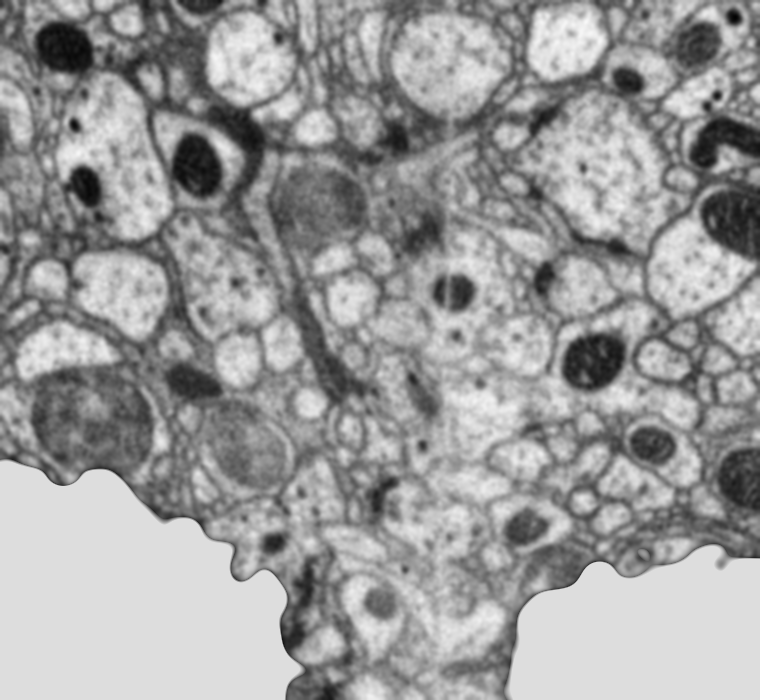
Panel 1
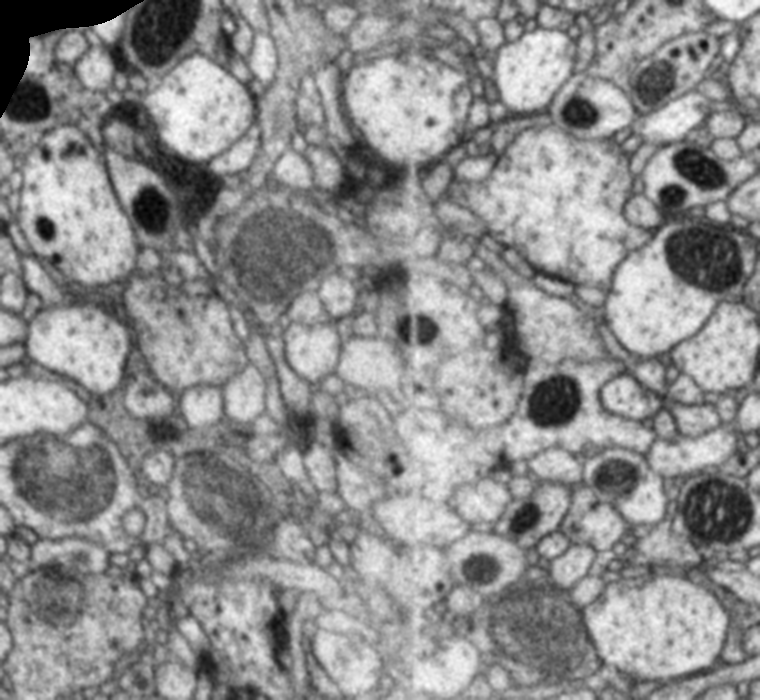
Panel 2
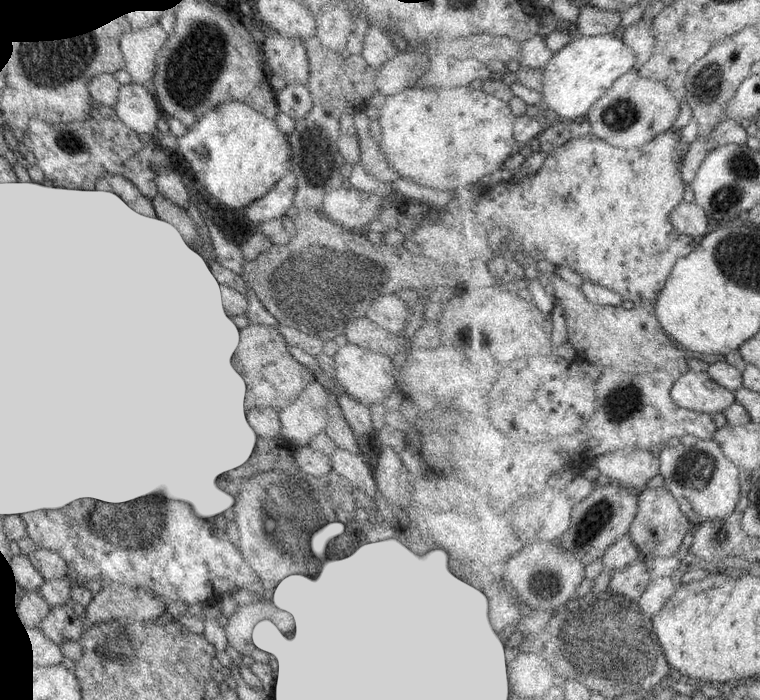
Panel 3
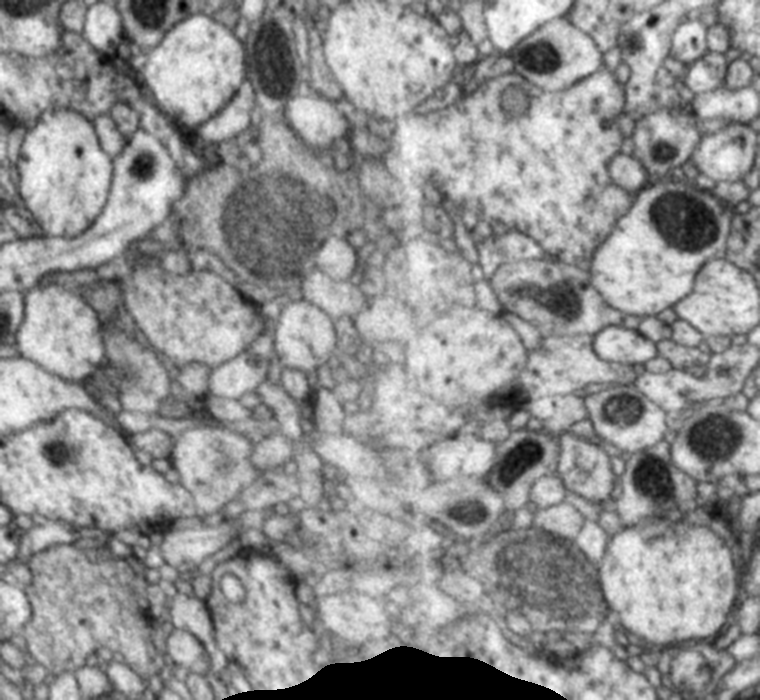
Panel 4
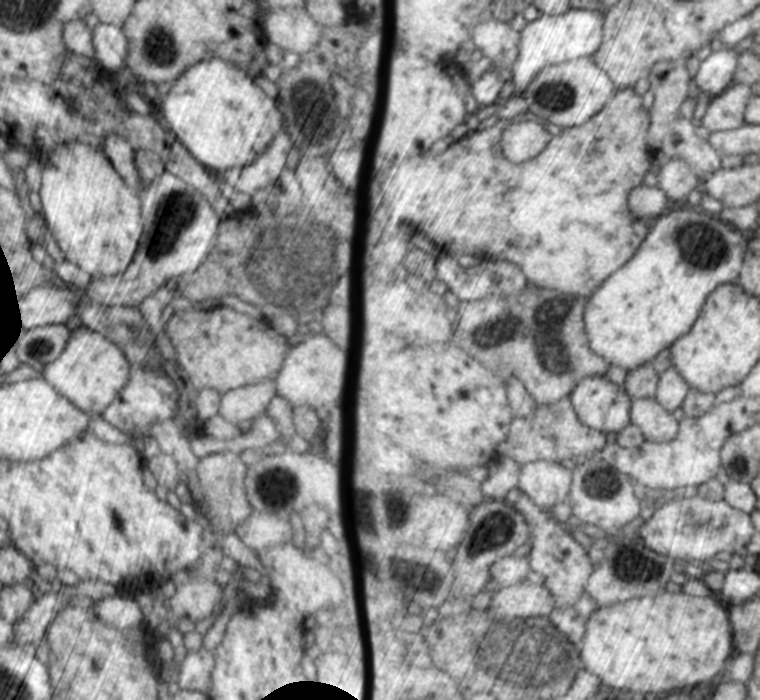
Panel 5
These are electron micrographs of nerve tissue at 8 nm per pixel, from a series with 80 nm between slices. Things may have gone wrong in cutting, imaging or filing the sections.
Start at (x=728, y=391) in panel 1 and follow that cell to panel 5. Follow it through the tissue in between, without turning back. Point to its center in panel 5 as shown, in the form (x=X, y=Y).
(x=656, y=424)

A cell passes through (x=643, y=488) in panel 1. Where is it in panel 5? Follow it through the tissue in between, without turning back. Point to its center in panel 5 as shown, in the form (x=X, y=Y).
(x=559, y=558)

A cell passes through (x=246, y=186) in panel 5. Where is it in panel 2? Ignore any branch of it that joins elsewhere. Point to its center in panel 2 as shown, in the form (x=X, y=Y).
(x=239, y=157)

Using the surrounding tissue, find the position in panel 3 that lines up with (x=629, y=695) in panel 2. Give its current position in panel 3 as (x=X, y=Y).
(x=703, y=697)

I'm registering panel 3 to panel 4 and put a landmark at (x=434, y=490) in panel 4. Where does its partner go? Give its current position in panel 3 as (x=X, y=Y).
(x=503, y=559)

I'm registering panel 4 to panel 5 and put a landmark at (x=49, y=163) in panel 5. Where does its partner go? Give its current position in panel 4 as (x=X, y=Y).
(x=35, y=132)

